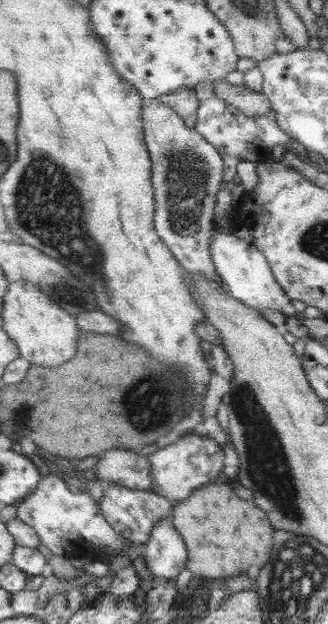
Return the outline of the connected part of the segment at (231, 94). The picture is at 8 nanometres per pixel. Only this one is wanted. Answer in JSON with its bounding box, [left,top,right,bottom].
[213,79,272,117]

